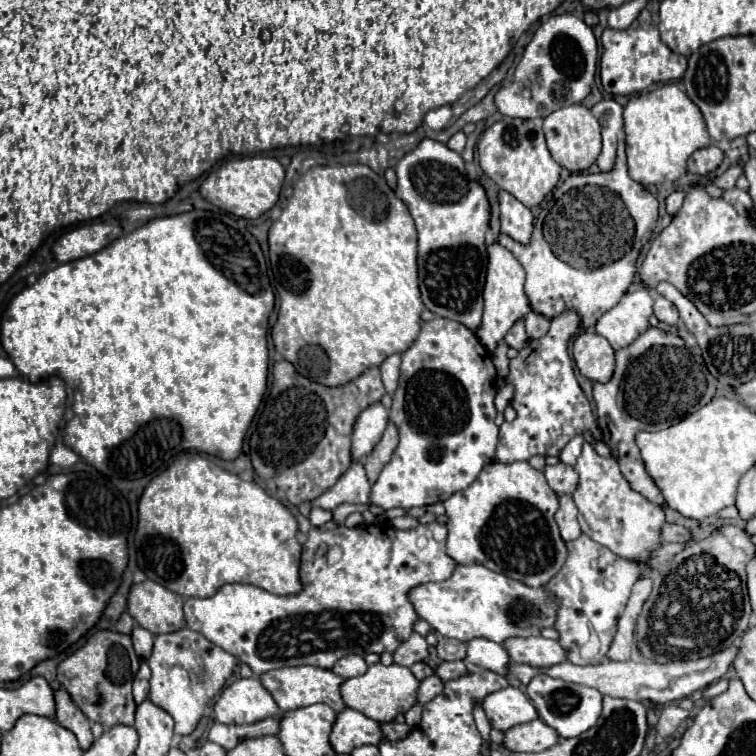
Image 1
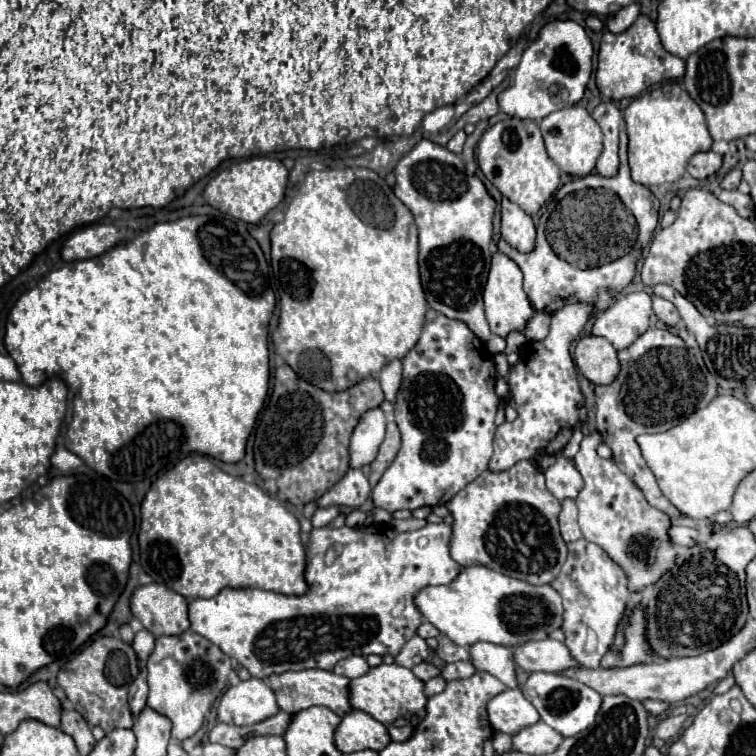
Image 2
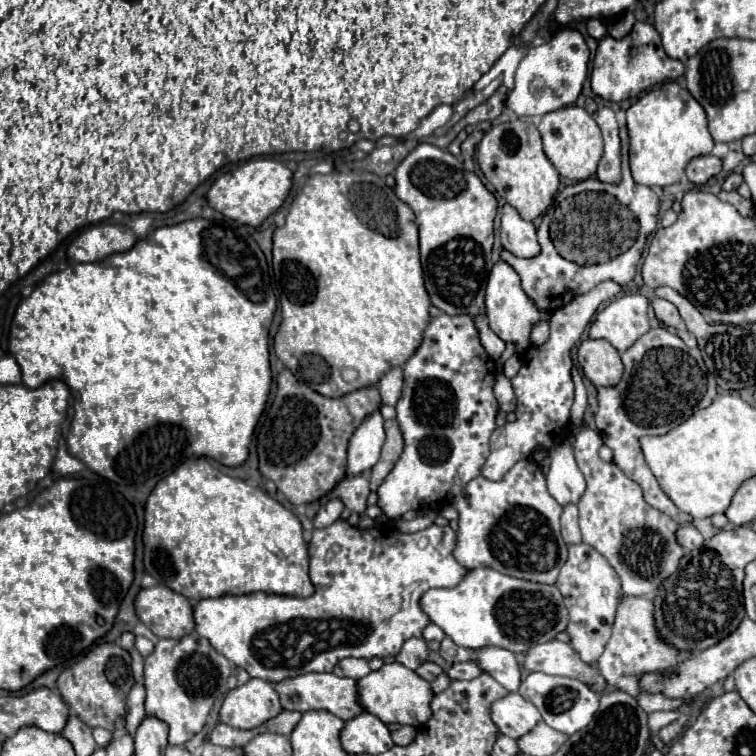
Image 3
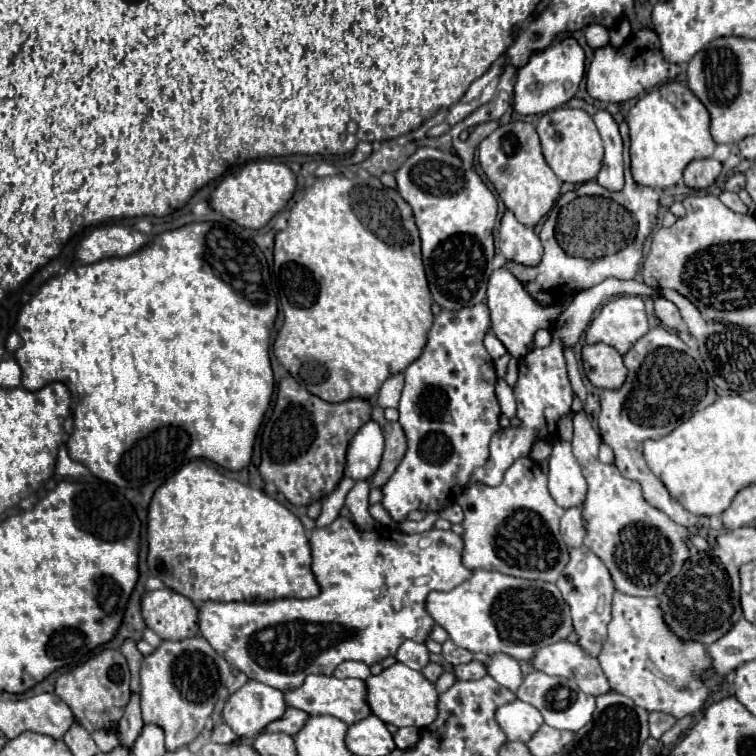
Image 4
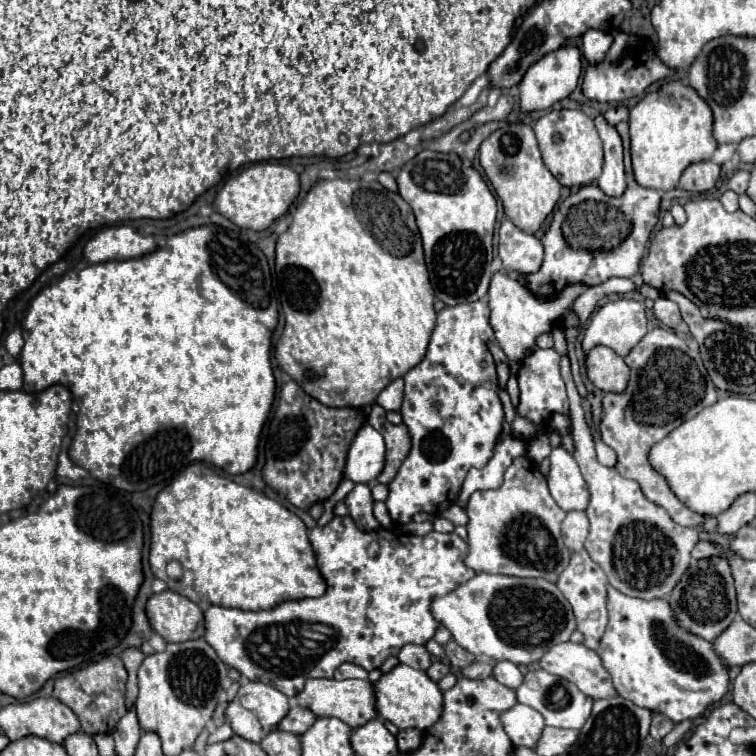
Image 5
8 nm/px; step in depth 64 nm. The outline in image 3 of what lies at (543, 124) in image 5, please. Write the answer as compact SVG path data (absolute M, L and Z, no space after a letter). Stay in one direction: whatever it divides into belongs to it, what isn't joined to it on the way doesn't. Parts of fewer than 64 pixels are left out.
M566 106L556 112L550 112L550 114L542 116L538 130L542 134L544 152L546 152L548 160L556 166L556 170L564 178L578 182L578 180L586 180L586 178L594 176L596 164L602 156L602 132L600 132L598 124L594 122L594 118L584 108Z

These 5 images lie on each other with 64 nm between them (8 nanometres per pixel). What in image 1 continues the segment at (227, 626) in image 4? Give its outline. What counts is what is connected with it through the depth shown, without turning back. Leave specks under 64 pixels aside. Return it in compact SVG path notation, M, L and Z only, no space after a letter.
M373 522L369 525L364 524L353 528L338 526L334 530L318 530L318 528L312 528L310 534L308 534L306 544L302 546L302 558L300 558L302 592L300 594L296 594L296 596L278 596L278 594L270 594L270 592L266 592L262 588L256 588L252 584L224 584L210 598L186 598L186 602L184 602L186 626L190 630L196 630L196 632L204 634L210 642L214 642L216 646L220 646L226 652L234 654L242 662L246 662L254 670L254 674L262 674L262 672L276 670L276 668L282 668L282 666L304 666L304 664L320 666L320 668L332 668L336 664L336 660L340 660L346 654L360 654L360 656L364 656L368 652L376 652L376 654L380 654L380 652L394 652L400 646L400 642L408 640L408 636L412 632L412 626L414 626L414 620L416 620L414 606L408 600L410 588L414 588L418 584L424 584L424 582L440 582L440 580L446 580L448 576L452 576L456 562L446 554L446 532L448 530L446 530L444 524L438 524L438 522L424 524L424 526L420 524L420 526L412 528L412 530L398 530L398 534L396 534L390 528L383 528L384 523L378 524L378 522Z

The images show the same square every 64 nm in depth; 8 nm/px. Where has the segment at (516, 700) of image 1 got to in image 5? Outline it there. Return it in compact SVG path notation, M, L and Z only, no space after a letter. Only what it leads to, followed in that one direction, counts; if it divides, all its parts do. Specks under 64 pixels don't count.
M516 704L508 708L506 712L502 712L500 720L514 746L534 748L544 728L544 718L540 716L540 712L526 704Z

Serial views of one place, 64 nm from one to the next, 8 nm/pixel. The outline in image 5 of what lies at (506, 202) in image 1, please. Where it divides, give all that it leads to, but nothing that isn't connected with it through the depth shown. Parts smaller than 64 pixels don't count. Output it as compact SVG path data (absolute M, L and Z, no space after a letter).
M508 218L500 226L500 258L506 272L536 272L542 264L544 248L534 234L514 226Z

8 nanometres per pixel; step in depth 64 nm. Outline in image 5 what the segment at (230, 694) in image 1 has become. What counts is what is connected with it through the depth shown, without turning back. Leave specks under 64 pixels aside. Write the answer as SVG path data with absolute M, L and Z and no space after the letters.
M244 682L238 690L238 694L234 696L234 700L228 704L226 708L226 720L232 726L234 734L252 740L252 742L260 742L288 712L288 698L272 688L270 684L262 684L262 682Z

